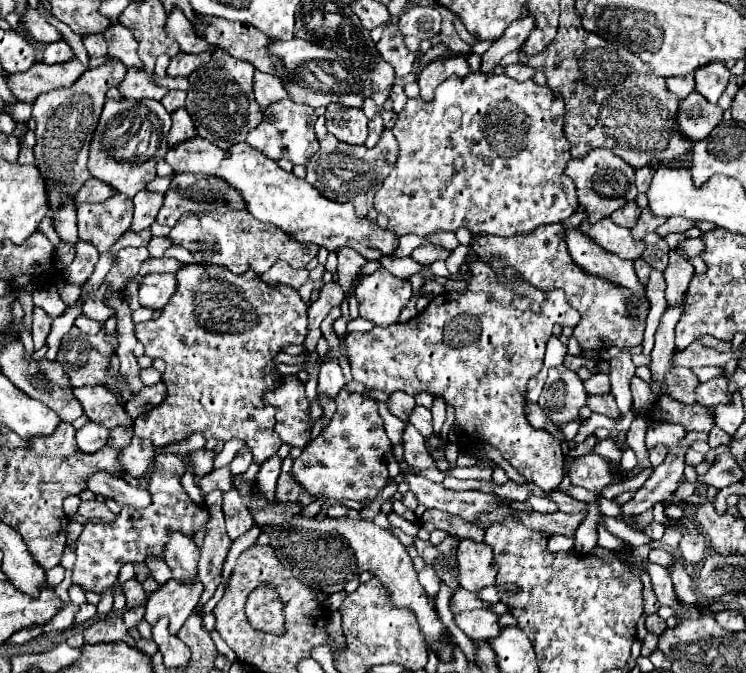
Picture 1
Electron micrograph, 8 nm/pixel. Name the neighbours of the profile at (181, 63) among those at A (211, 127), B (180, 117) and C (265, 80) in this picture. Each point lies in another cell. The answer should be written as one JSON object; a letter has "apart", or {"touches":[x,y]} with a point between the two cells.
{"A":{"touches":[201,66]},"B":"apart","C":"apart"}

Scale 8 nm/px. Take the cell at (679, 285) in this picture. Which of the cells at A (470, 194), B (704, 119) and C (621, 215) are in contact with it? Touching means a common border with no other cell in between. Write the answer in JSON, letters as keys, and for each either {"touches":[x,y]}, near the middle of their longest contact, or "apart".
{"A":"apart","B":"apart","C":"apart"}

